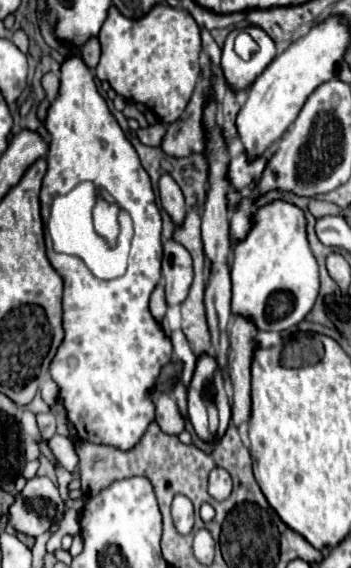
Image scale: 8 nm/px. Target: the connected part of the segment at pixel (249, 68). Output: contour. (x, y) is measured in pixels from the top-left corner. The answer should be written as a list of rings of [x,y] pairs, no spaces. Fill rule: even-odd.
[[[245,26],[245,30],[253,36],[253,40],[259,46],[257,52],[249,60],[239,58],[233,50],[233,40],[237,36],[237,30],[229,32],[225,46],[223,46],[221,66],[223,66],[223,74],[233,90],[241,90],[247,84],[251,84],[267,68],[267,64],[275,58],[275,42],[265,34],[265,30],[261,30],[259,26]]]

